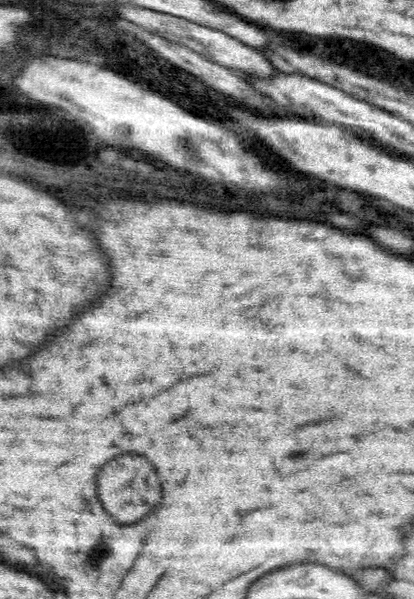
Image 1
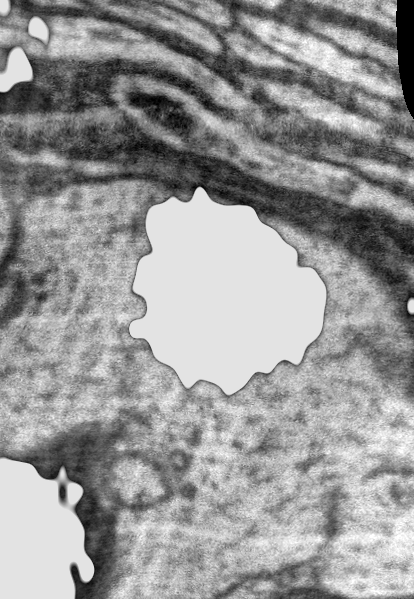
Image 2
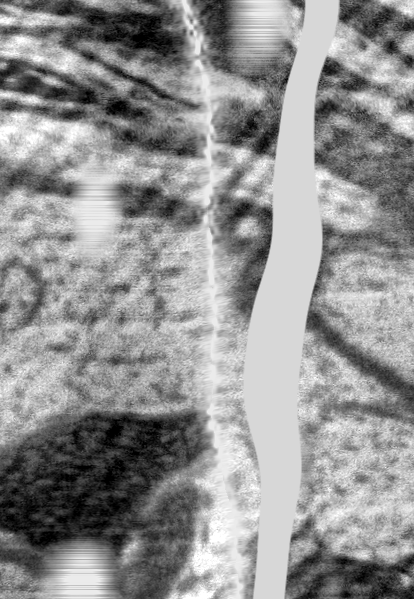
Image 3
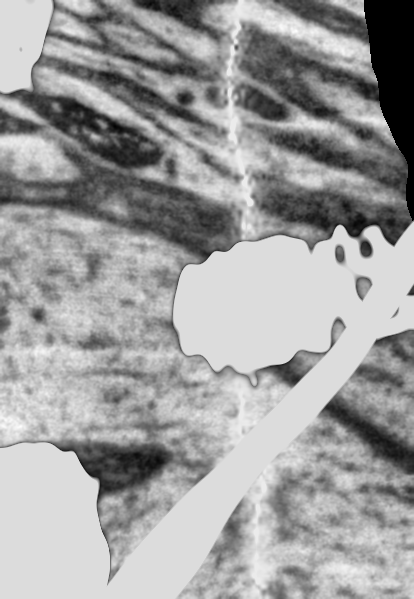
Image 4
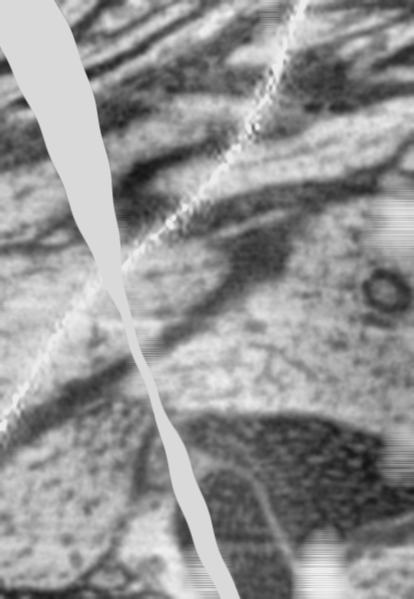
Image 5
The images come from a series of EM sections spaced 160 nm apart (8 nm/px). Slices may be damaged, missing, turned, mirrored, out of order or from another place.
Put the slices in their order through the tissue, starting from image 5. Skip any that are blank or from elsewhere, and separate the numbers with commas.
5, 3, 4, 2, 1

